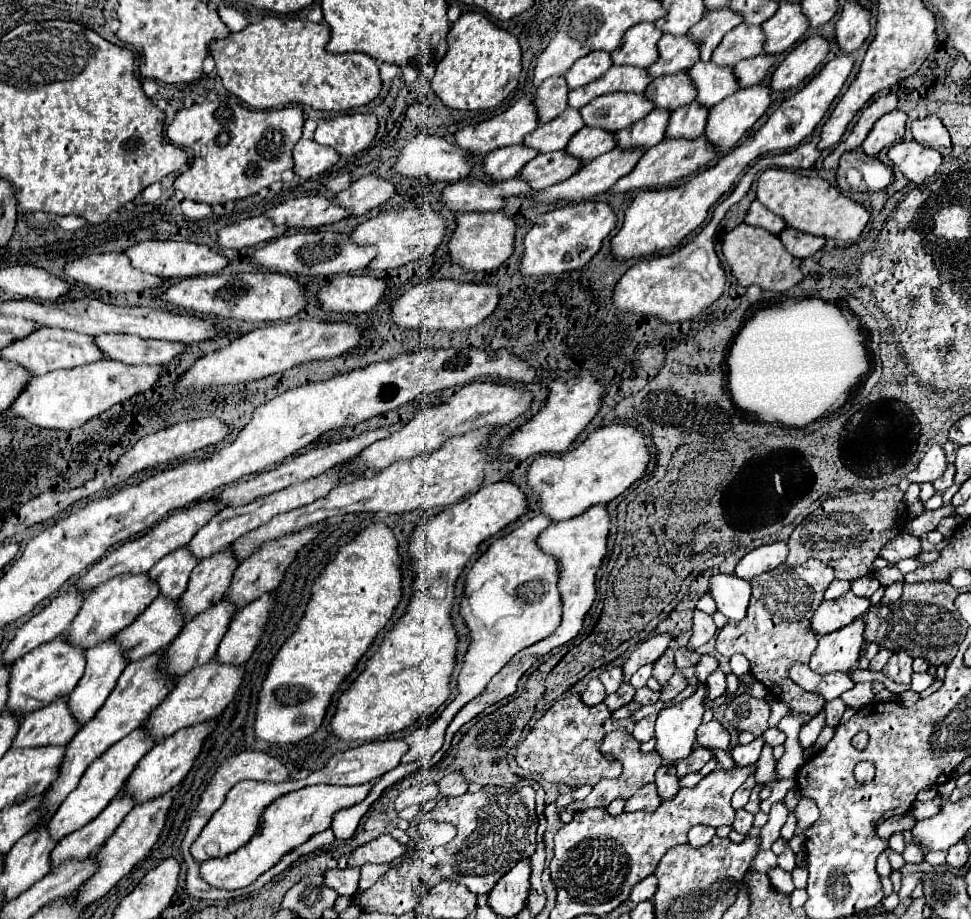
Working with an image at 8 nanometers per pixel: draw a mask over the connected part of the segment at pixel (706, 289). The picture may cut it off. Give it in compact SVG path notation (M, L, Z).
M818 136L802 142L798 148L784 152L784 154L774 154L768 158L760 158L744 176L742 180L736 184L736 188L732 190L732 194L714 208L712 220L706 224L706 228L696 234L692 238L692 242L684 244L682 248L674 250L672 254L666 256L650 256L650 258L642 258L638 264L634 264L616 284L614 290L614 304L620 310L630 310L642 316L658 316L664 318L668 322L682 322L688 318L694 318L698 314L702 314L714 300L718 300L724 292L724 284L726 284L726 272L714 252L714 232L720 224L720 220L724 218L724 214L728 212L728 208L732 204L736 204L740 198L746 196L746 192L752 186L752 180L756 176L758 170L766 170L766 168L810 168L818 156L820 150L816 148L818 144Z

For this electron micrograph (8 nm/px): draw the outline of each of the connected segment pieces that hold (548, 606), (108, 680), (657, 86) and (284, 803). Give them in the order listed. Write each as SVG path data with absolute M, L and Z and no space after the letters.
M546 514L524 522L514 532L492 542L492 546L468 572L460 614L470 628L472 642L464 658L464 668L458 676L458 696L444 708L436 722L432 722L428 728L416 730L406 738L410 750L402 758L404 764L430 760L442 748L446 728L458 714L458 710L462 710L462 706L482 694L492 676L498 674L514 654L548 638L560 626L562 596L558 590L558 562L552 554L542 552L536 544L540 532L550 524L552 520Z
M108 638L104 642L100 642L98 646L90 648L86 652L86 672L82 676L82 680L78 682L78 686L72 690L70 694L70 710L74 712L76 720L80 720L82 724L90 722L90 718L94 718L94 714L98 712L98 708L106 702L106 698L110 696L110 692L116 686L116 680L120 678L122 670L126 668L126 652L122 652L124 648L120 646L120 642L116 638Z
M682 70L670 76L660 76L652 80L644 94L646 98L654 100L658 108L676 110L684 104L690 104L696 98L696 88L690 82L688 70Z
M366 782L362 786L344 786L344 788L330 786L330 784L316 784L316 786L308 786L308 788L302 788L298 792L290 792L286 796L278 798L262 814L260 834L254 834L252 840L234 854L202 862L200 864L202 878L214 888L224 888L224 890L246 888L248 884L256 882L256 878L262 876L262 872L270 870L274 866L274 862L278 862L282 856L286 856L294 848L302 846L314 834L328 830L334 814L362 802L374 784L376 782Z

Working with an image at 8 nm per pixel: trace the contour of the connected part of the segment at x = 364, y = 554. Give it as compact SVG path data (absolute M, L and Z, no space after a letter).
M372 524L354 542L340 548L336 558L326 566L322 576L312 586L312 598L306 606L304 620L298 630L284 642L276 654L270 672L262 684L256 712L256 736L272 744L300 742L314 734L326 714L326 708L340 688L340 684L354 670L358 660L372 646L376 634L388 624L394 608L402 598L402 556L398 552L398 542L394 532L386 524Z

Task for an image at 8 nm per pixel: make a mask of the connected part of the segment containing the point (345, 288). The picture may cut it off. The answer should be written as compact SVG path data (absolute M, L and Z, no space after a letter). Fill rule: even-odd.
M342 274L320 290L318 300L324 312L360 314L374 310L374 306L382 300L384 290L386 282L382 278L374 278L368 274Z

